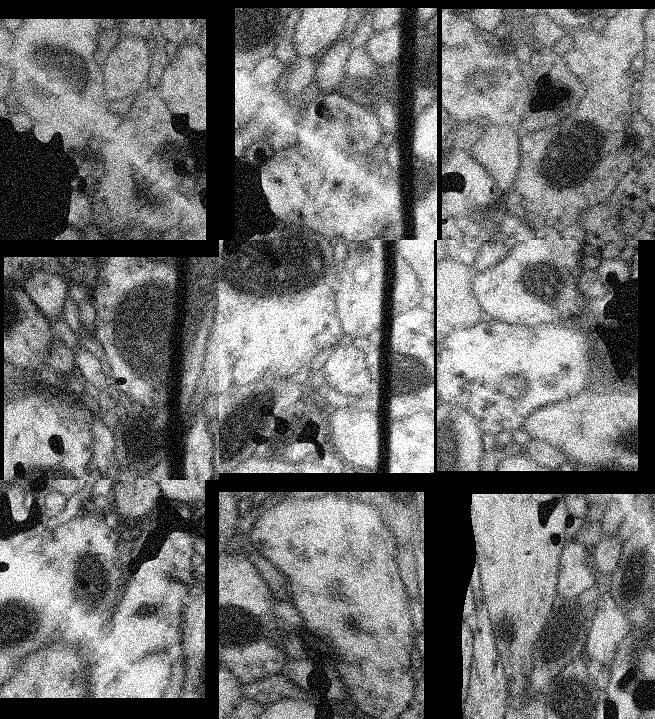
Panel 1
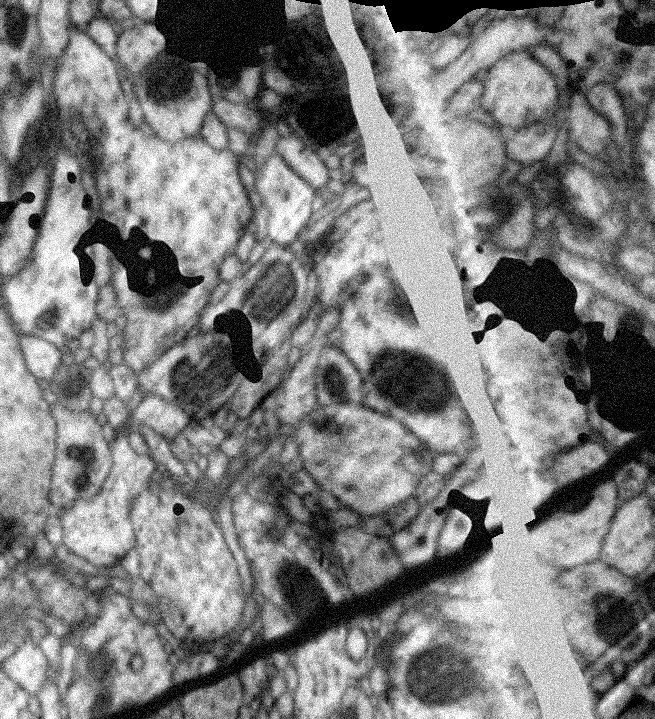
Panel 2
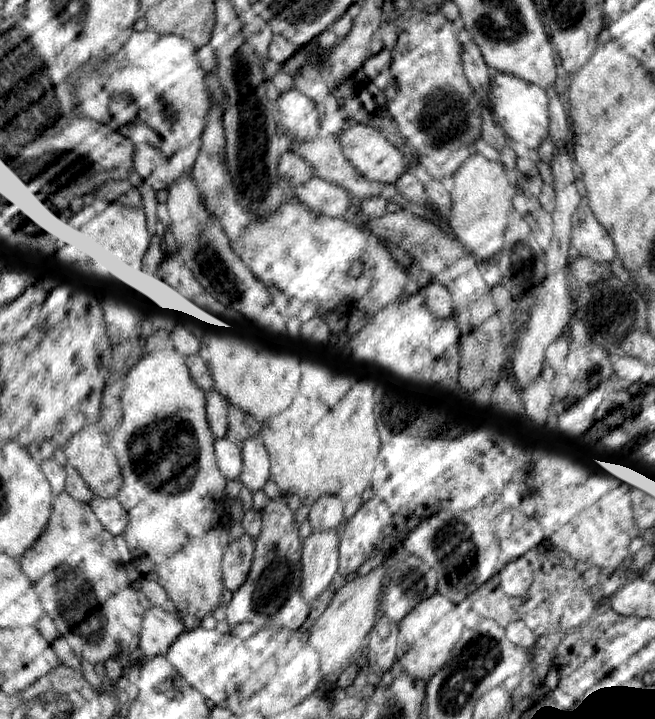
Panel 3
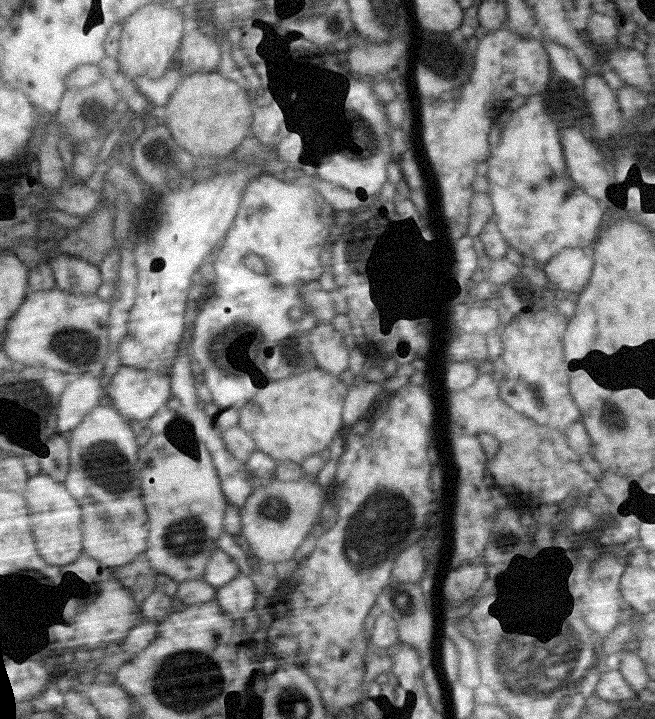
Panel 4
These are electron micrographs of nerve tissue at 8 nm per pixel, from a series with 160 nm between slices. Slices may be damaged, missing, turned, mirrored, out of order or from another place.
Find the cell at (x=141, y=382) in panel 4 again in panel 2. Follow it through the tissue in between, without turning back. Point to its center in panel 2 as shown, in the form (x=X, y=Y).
(x=577, y=467)

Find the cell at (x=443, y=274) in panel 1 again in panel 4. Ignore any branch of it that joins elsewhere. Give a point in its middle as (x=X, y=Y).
(x=210, y=115)

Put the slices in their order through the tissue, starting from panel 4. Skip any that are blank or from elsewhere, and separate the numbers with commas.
4, 2, 1, 3

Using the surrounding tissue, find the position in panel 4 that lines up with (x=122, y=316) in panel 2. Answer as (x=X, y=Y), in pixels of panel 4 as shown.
(x=467, y=238)

